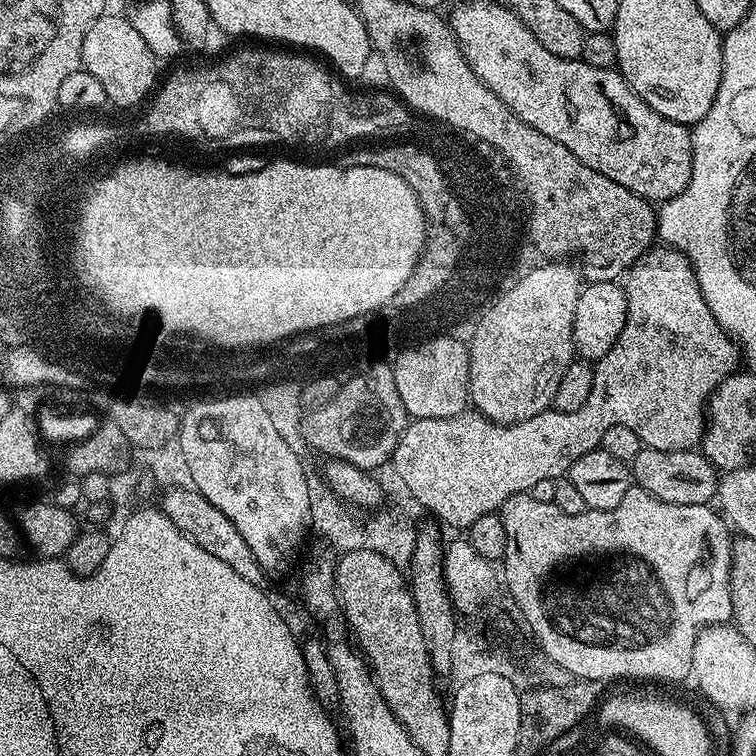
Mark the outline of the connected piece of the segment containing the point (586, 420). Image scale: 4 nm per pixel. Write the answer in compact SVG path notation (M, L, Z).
M653 246L649 248L628 269L622 287L626 294L626 302L628 303L626 326L622 330L622 334L618 334L618 342L614 342L614 346L610 346L610 350L606 350L603 358L595 361L592 369L594 374L594 390L590 390L590 398L586 398L586 406L582 406L582 410L574 410L573 412L549 410L538 414L534 418L526 418L522 422L514 422L513 424L495 424L493 420L487 420L483 414L475 410L465 410L454 414L450 418L413 419L404 427L404 433L398 438L398 446L393 450L390 461L390 468L396 471L397 478L404 483L405 490L409 492L407 495L413 501L416 499L426 511L433 512L442 523L449 524L452 528L466 530L471 524L478 522L478 518L499 510L511 496L517 496L523 492L531 493L532 487L538 482L561 479L570 470L570 466L574 466L574 462L578 462L578 458L582 458L582 454L590 454L595 448L600 447L602 434L606 434L606 430L610 430L610 426L618 426L619 424L630 426L630 430L634 430L634 434L638 434L641 445L646 448L670 450L671 452L674 450L695 449L699 445L700 439L704 437L706 409L708 407L708 400L712 396L712 391L731 372L737 371L741 367L742 353L736 341L722 330L722 326L718 326L718 322L714 318L706 298L702 298L702 290L698 286L696 271L692 269L692 263L688 261L687 256L680 249L669 248L667 246Z

